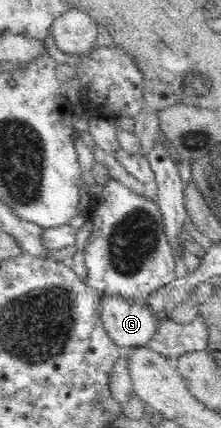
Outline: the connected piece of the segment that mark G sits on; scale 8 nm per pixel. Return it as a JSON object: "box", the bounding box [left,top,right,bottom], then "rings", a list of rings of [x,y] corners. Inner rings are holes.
{"box":[100,295,164,349],"rings":[[[103,295],[100,317],[107,334],[121,349],[145,346],[155,337],[164,319],[156,319],[147,304],[132,303],[119,296]]]}

